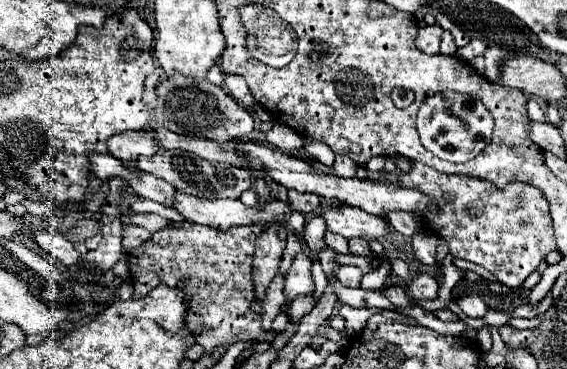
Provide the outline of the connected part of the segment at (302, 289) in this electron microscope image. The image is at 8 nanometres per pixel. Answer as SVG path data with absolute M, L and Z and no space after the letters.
M305 253L295 255L293 265L285 277L283 293L285 293L287 301L293 301L299 295L313 295L315 285L311 279L311 265L313 265L313 259L309 255L305 255Z

